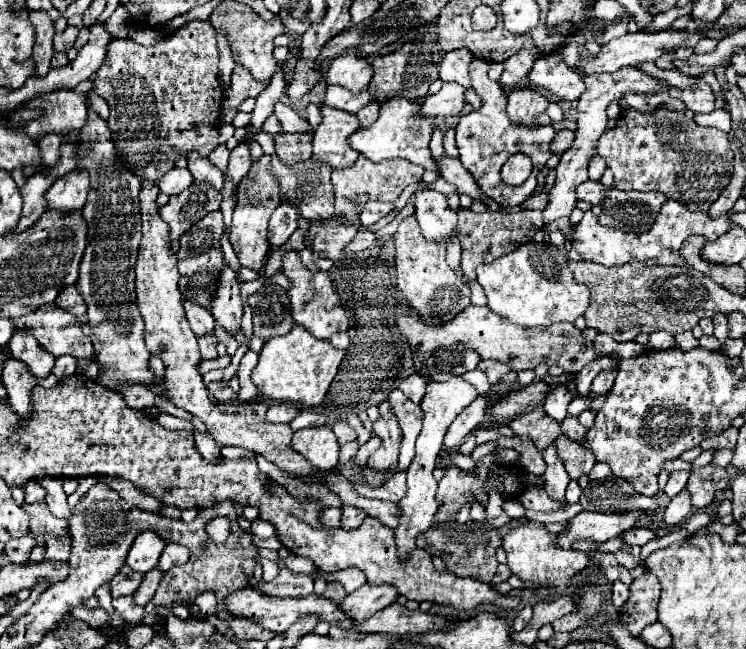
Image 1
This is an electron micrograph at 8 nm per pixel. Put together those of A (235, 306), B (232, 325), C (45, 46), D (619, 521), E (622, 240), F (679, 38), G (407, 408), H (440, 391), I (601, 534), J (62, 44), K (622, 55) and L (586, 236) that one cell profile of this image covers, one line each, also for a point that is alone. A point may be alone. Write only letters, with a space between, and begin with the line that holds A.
A B
C
D I
E L
F K
G
H
J

